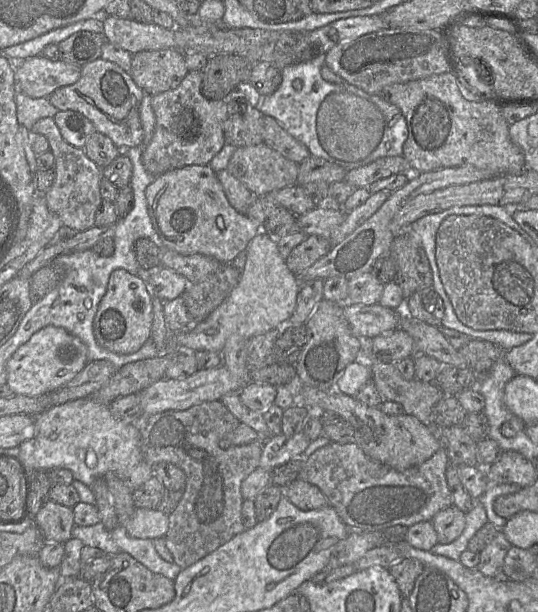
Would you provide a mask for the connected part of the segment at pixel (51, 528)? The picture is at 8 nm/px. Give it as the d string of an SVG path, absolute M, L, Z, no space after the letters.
M49 500L32 520L46 542L65 543L72 537L73 509Z

